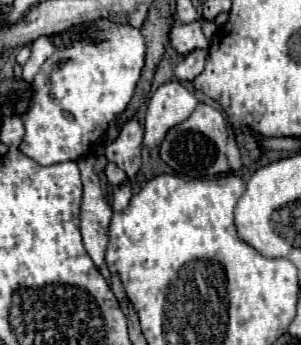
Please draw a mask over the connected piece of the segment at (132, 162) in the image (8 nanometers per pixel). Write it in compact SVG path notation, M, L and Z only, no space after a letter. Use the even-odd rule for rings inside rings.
M132 118L122 126L120 136L112 144L96 150L96 156L106 156L108 162L118 164L128 174L128 178L132 178L140 168L142 134L144 134L142 124L136 118Z

